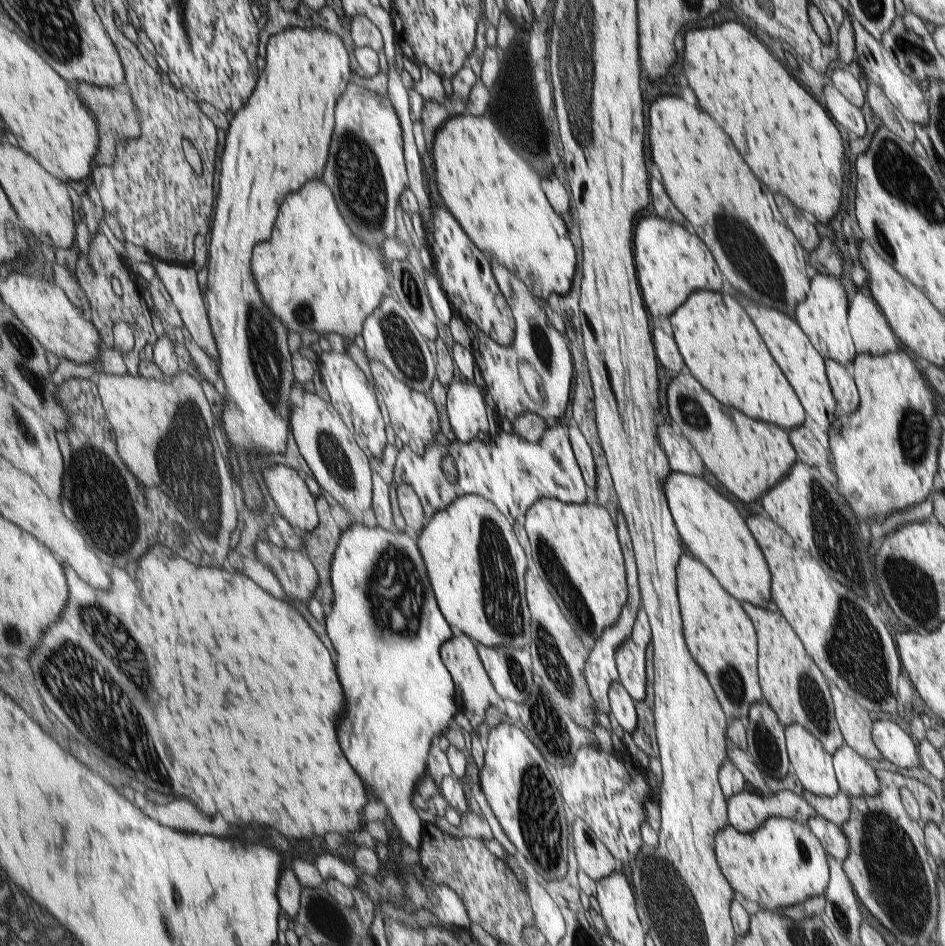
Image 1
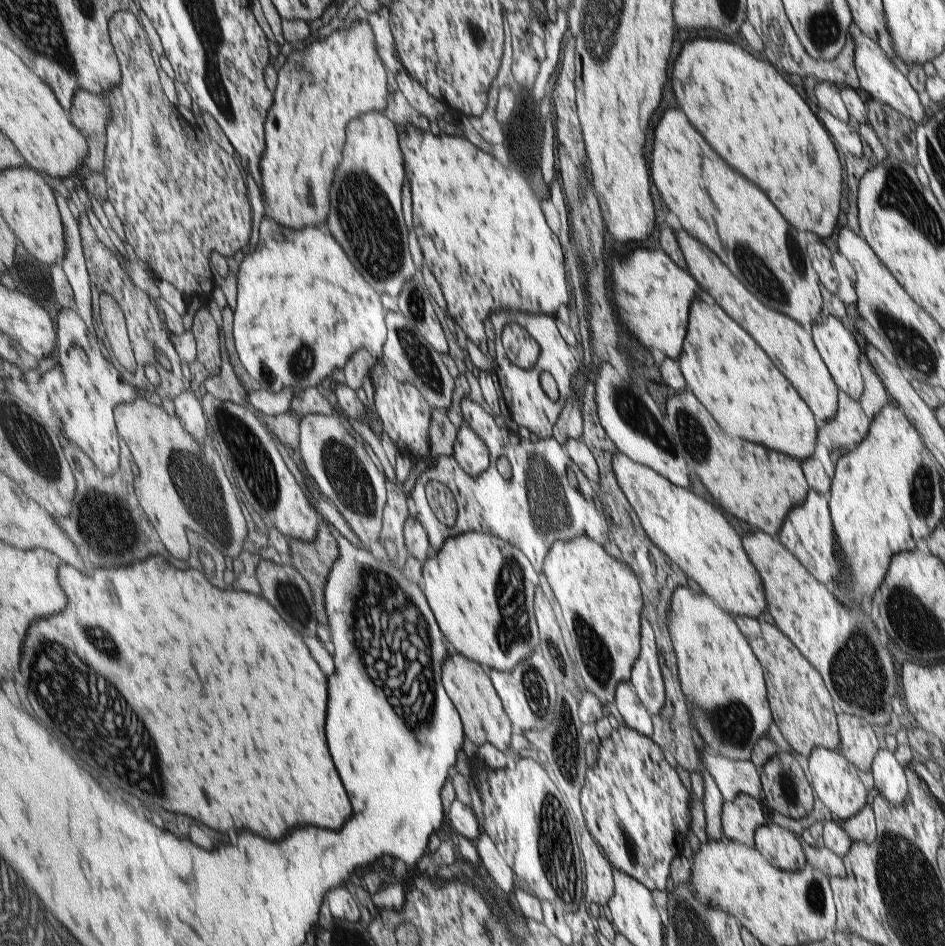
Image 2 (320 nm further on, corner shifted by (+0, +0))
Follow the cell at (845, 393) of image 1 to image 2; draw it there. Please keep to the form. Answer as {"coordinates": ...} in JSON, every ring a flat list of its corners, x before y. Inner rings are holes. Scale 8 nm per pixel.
{"coordinates":[[839,392,838,408,831,422,825,422,827,430,820,430,820,441,827,450,853,450,869,433,869,418,859,406,859,403,853,400,848,394]]}

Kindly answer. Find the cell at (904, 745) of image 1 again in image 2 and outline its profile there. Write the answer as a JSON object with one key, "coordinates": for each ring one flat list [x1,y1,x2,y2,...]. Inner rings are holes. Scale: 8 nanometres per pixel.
{"coordinates":[[878,750,873,757,870,770,877,789,889,805,901,807,907,796,907,783,902,767,897,763,893,754,885,750]]}

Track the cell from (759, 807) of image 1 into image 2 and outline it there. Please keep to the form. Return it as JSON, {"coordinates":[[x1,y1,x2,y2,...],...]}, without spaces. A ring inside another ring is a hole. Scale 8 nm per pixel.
{"coordinates":[[773,824,758,826,754,846,773,868,794,873,806,865,806,857,795,834]]}

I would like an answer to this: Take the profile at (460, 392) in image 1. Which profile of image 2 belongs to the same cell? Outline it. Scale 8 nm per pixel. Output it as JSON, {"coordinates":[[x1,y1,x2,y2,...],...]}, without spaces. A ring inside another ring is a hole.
{"coordinates":[[469,424,458,431,454,446,454,458,468,475,477,478,490,467,490,450,486,442]]}

